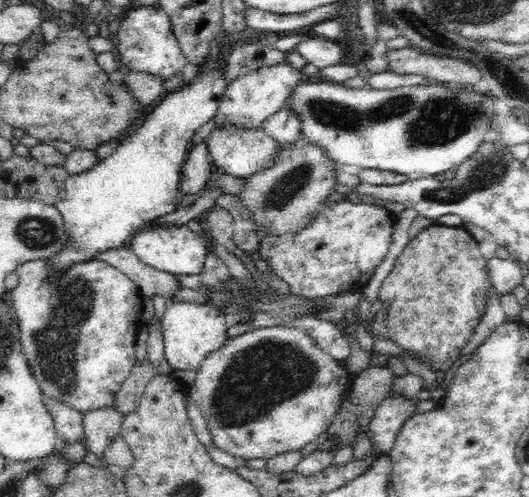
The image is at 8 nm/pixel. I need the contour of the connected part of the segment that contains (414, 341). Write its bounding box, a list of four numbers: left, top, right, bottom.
[379,224,491,367]

